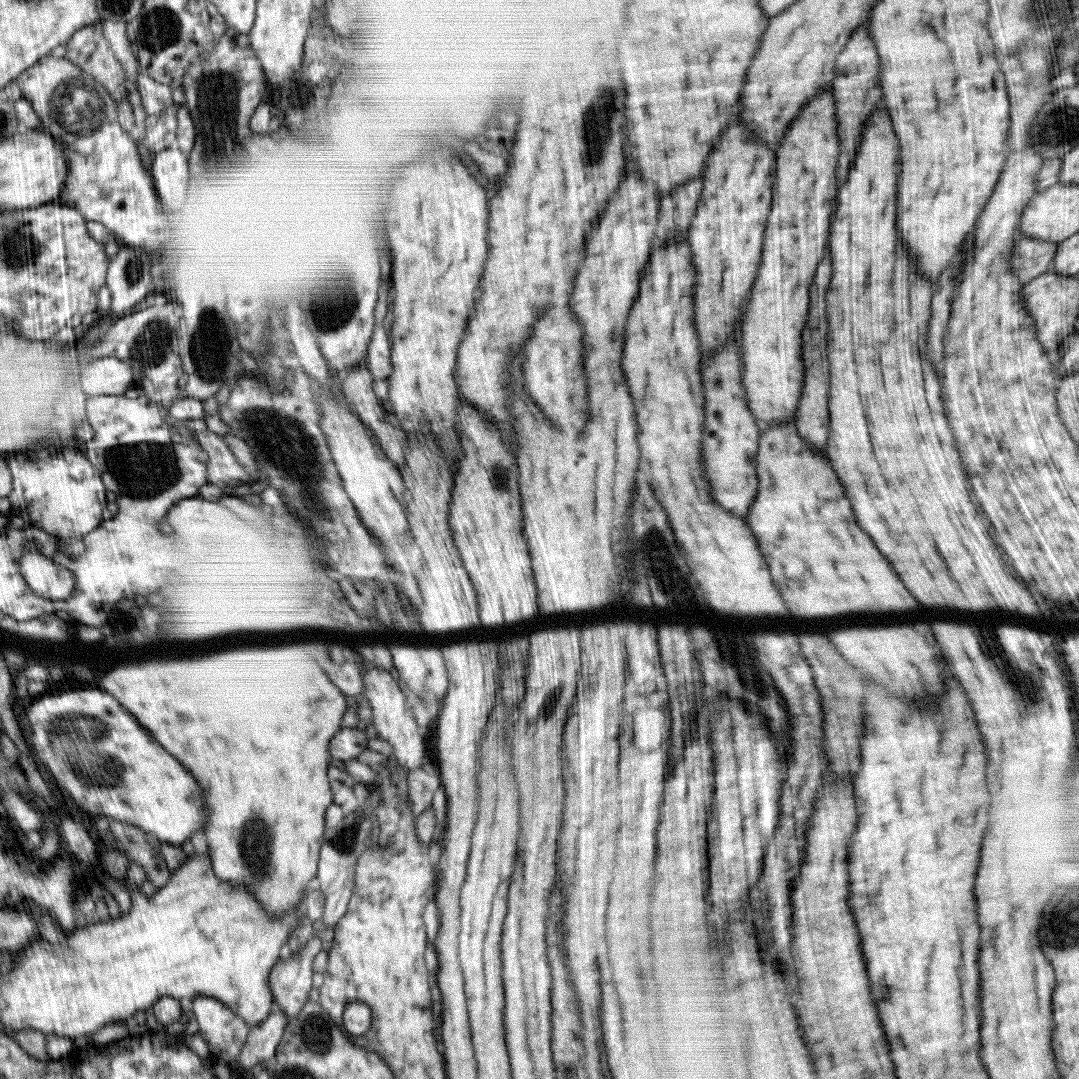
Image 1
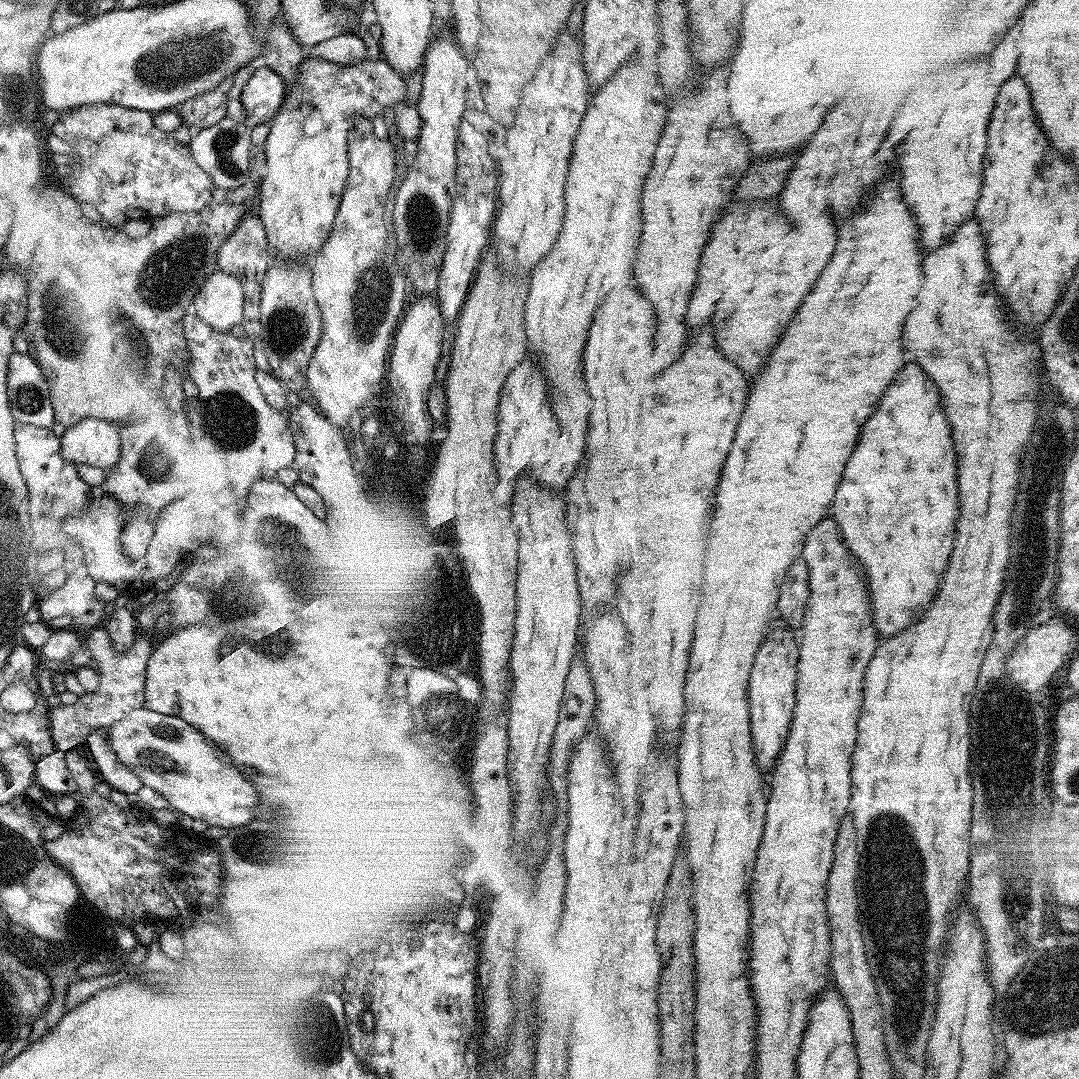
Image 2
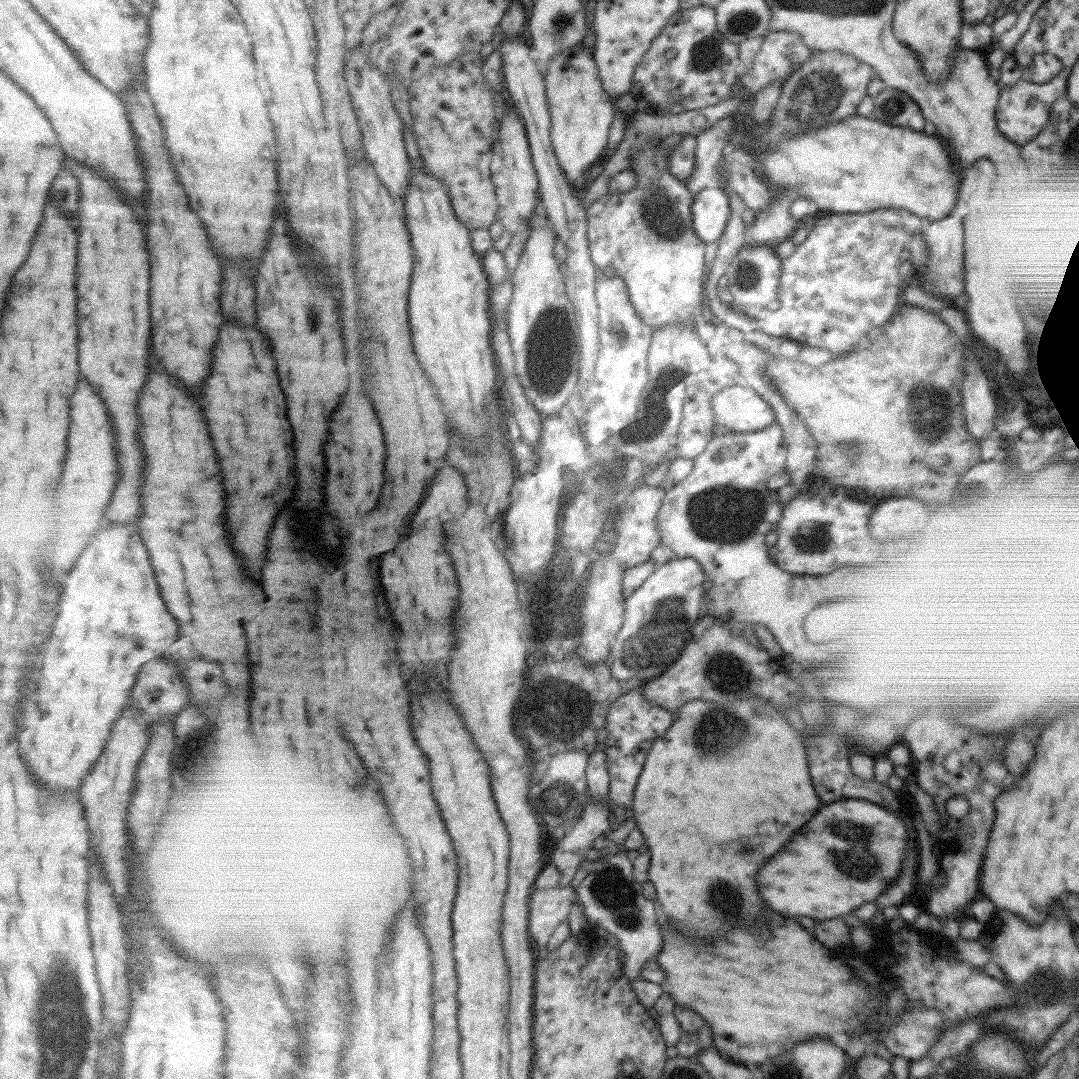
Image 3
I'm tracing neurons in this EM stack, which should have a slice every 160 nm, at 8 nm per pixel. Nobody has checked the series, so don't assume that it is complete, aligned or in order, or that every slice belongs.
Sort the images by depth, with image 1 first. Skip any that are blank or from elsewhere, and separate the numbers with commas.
1, 3, 2

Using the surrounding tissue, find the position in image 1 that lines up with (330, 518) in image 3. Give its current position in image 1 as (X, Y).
(588, 397)

